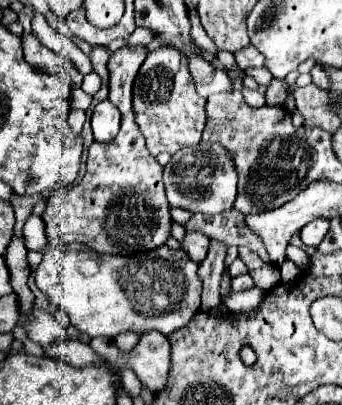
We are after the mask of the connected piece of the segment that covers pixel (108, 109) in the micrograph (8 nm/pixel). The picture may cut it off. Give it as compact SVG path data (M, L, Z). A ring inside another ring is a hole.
M103 100L93 108L91 128L97 142L111 142L119 132L119 124L121 124L121 112L109 100Z

